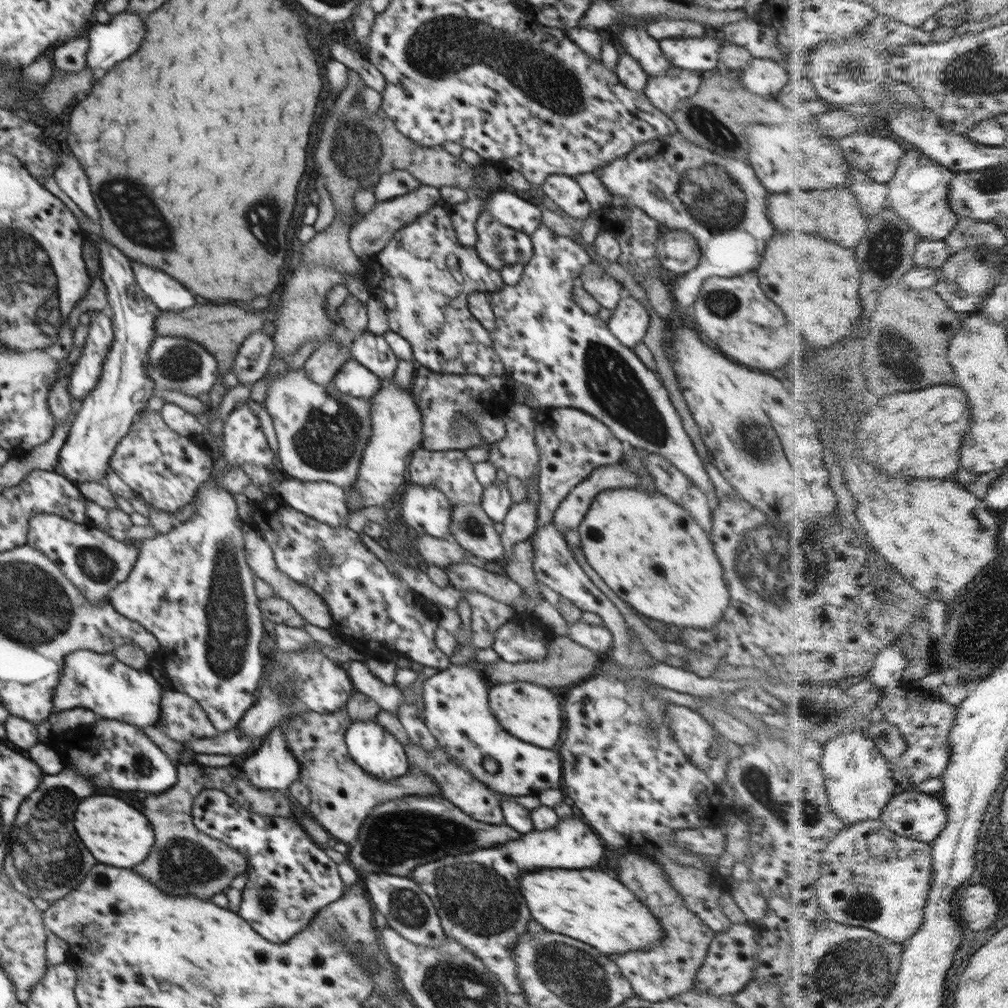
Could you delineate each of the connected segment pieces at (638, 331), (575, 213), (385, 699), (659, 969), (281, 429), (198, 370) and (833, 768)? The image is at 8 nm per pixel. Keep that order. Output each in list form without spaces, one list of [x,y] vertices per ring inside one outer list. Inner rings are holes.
[[[632,296],[620,299],[618,306],[607,322],[610,332],[618,340],[631,349],[642,341],[648,325],[650,314],[642,304]]]
[[[552,174],[539,186],[539,190],[574,218],[588,218],[592,212],[585,192],[574,177]]]
[[[364,661],[348,662],[346,671],[353,682],[354,691],[370,697],[381,710],[397,715],[401,705],[401,690],[395,684],[386,685],[384,681],[376,678]]]
[[[626,854],[620,862],[618,880],[628,886],[662,923],[665,936],[656,946],[648,950],[621,952],[613,958],[622,976],[628,980],[635,997],[648,1002],[662,1002],[676,995],[686,993],[696,984],[696,974],[707,955],[715,930],[706,926],[682,902],[679,894],[671,887],[660,862],[652,858],[640,858],[636,854]]]
[[[276,350],[266,378],[270,379],[265,405],[273,420],[279,444],[278,456],[286,476],[306,482],[330,482],[343,488],[352,486],[358,476],[365,446],[372,436],[371,400],[344,395],[333,382],[321,385],[311,381],[303,368],[292,370],[288,367],[288,359],[283,359]]]
[[[175,334],[158,335],[149,350],[148,374],[160,390],[180,390],[193,397],[207,398],[218,380],[218,363],[218,359],[193,338],[176,337]]]
[[[843,732],[824,747],[824,774],[833,809],[845,818],[848,826],[882,818],[890,801],[902,789],[892,770],[892,762],[882,752],[877,740],[866,732]]]

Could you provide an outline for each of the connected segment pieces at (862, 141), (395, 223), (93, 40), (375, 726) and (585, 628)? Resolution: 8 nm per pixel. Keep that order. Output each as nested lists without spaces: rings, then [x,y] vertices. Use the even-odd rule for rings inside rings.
[[[871,132],[842,138],[841,146],[849,162],[884,184],[889,184],[896,176],[909,151],[909,147],[899,138]]]
[[[421,184],[414,192],[410,191],[388,201],[376,202],[373,210],[364,214],[349,230],[349,245],[354,254],[358,258],[370,259],[386,246],[397,230],[414,222],[420,215],[426,214],[438,200],[440,200],[439,188]]]
[[[124,13],[112,16],[112,21],[106,24],[92,24],[87,32],[88,41],[90,41],[90,49],[86,57],[86,67],[92,69],[94,80],[98,82],[102,78],[102,70],[108,72],[110,68],[114,68],[118,62],[126,60],[130,54],[134,54],[138,50],[138,42],[142,42],[146,30],[144,30],[144,22],[140,20],[138,13]]]
[[[356,720],[345,732],[345,743],[354,762],[366,773],[379,778],[379,780],[393,780],[408,773],[407,754],[404,745],[398,739],[384,730],[376,720]]]
[[[582,621],[568,624],[568,637],[604,657],[608,655],[613,646],[612,634],[604,626],[586,625]]]

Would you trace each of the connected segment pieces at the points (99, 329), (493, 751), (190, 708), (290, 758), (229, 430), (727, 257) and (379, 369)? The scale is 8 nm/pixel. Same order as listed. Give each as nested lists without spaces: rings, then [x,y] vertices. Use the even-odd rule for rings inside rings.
[[[90,311],[90,313],[93,314],[93,317],[88,324],[89,333],[83,346],[82,355],[77,359],[74,366],[67,371],[67,390],[79,402],[96,388],[103,371],[104,361],[114,342],[113,324],[109,313],[105,314],[100,311]]]
[[[462,668],[462,676],[458,678],[460,682],[456,684],[436,684],[434,688],[424,687],[423,699],[425,702],[425,709],[423,716],[426,726],[434,735],[437,744],[442,747],[442,750],[458,762],[460,767],[468,769],[472,776],[475,776],[480,782],[485,783],[494,792],[502,793],[503,795],[512,796],[526,796],[538,795],[541,790],[548,788],[560,788],[560,778],[562,778],[562,766],[560,766],[560,756],[554,750],[544,750],[538,746],[522,742],[519,738],[512,736],[509,732],[504,730],[504,727],[498,722],[498,719],[490,710],[488,688],[485,678],[481,679],[481,674],[474,669],[474,678],[470,672],[466,672]],[[492,756],[498,762],[499,769],[495,774],[488,774],[483,768],[483,758]]]
[[[171,689],[163,691],[156,728],[184,746],[193,738],[214,738],[220,733],[191,696]]]
[[[283,718],[267,733],[260,748],[240,768],[254,787],[287,792],[289,786],[299,780],[298,759],[289,749],[285,737],[285,726],[290,719]]]
[[[248,400],[239,402],[224,419],[222,455],[232,466],[253,463],[266,467],[274,460],[274,451],[268,445],[258,417],[247,403]]]
[[[678,132],[638,145],[628,155],[599,166],[593,173],[608,187],[612,197],[624,197],[656,219],[662,233],[684,231],[690,233],[698,243],[701,252],[699,265],[674,282],[672,298],[676,300],[673,316],[688,320],[684,315],[688,314],[692,318],[692,306],[707,278],[746,274],[754,270],[754,266],[758,268],[762,252],[766,250],[766,242],[770,242],[770,236],[774,234],[773,224],[766,214],[766,198],[770,194],[764,190],[749,163],[698,147],[686,141]]]
[[[365,330],[355,336],[352,343],[352,356],[362,366],[371,370],[377,377],[391,378],[397,369],[399,358],[394,354],[383,335]]]

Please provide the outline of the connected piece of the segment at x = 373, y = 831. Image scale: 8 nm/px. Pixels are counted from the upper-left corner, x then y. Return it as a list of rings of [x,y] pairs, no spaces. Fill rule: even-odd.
[[[406,795],[394,800],[378,803],[367,819],[362,823],[356,841],[348,843],[348,861],[355,870],[363,874],[392,874],[394,876],[408,877],[417,867],[424,863],[440,860],[444,856],[464,854],[466,850],[476,850],[482,846],[498,846],[508,840],[518,840],[520,834],[514,832],[511,826],[498,824],[488,826],[484,822],[476,822],[455,804],[440,796]]]

